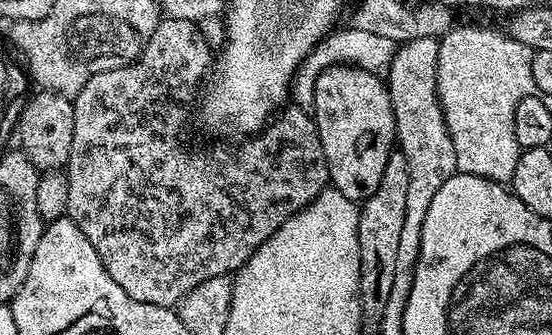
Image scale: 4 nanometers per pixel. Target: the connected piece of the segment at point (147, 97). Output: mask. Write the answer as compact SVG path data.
M161 18L154 33L150 33L150 41L146 41L143 55L125 67L110 69L106 73L94 73L94 77L90 77L90 81L86 81L86 85L82 85L80 92L74 96L74 141L70 141L70 157L66 168L70 185L70 194L66 200L67 218L72 219L74 225L78 225L78 229L82 229L82 233L86 233L86 241L90 241L90 245L94 245L94 253L98 253L106 273L110 273L110 277L114 277L114 281L118 281L118 285L122 285L122 289L126 289L126 293L130 297L134 297L134 301L142 301L159 307L175 308L180 299L186 297L186 293L190 293L190 289L202 285L202 281L210 281L210 277L219 275L231 276L239 271L244 266L244 262L287 219L306 205L310 205L314 201L314 197L318 197L318 193L322 193L330 183L316 120L309 112L295 105L288 105L277 110L262 130L237 142L240 144L233 151L228 147L212 147L209 151L187 151L184 148L184 126L188 123L188 110L191 109L195 99L197 102L198 92L214 63L214 51L208 48L203 33L196 27L199 26L190 19Z

